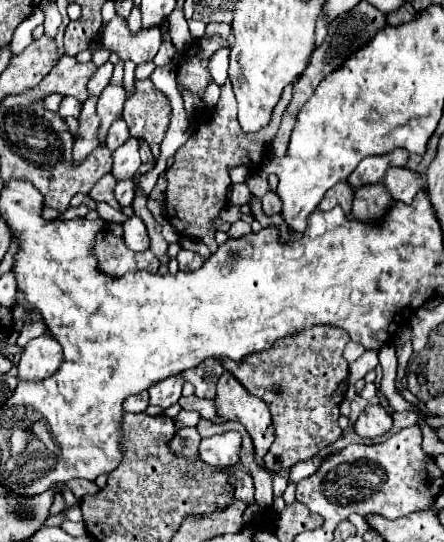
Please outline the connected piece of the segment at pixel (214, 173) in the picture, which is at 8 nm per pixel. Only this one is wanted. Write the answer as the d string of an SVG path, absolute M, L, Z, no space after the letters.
M229 80L221 88L221 98L217 104L217 112L203 122L203 118L197 122L195 132L189 136L187 144L177 150L173 156L173 166L167 168L167 192L165 192L165 212L169 224L175 228L177 234L191 238L191 240L201 240L211 254L217 250L215 242L215 226L213 220L219 216L221 208L227 204L227 190L231 184L229 178L229 168L233 164L243 164L253 170L259 170L263 156L269 150L271 138L279 130L281 116L291 100L291 90L293 84L289 84L283 90L281 100L277 102L273 110L273 118L269 126L259 130L257 134L245 134L237 122L237 102L233 98L233 90L229 86Z

